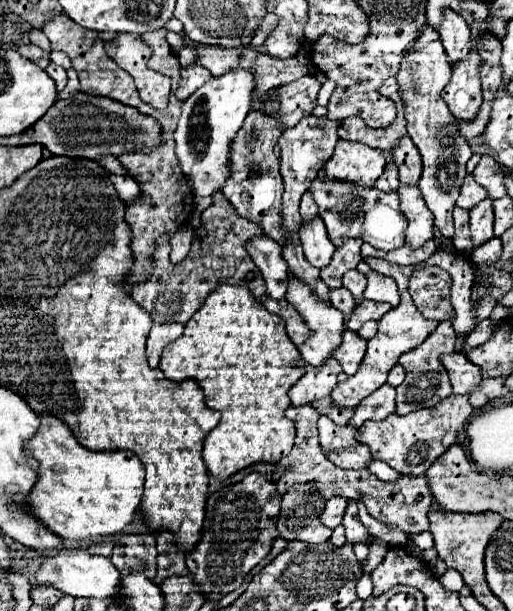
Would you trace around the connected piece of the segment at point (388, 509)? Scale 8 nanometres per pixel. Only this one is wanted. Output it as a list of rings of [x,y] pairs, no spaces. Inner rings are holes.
[[[312,405],[288,407],[286,417],[292,419],[296,425],[296,445],[292,447],[290,455],[286,455],[274,465],[274,471],[272,471],[272,481],[280,495],[284,495],[294,485],[314,485],[314,491],[320,493],[322,499],[342,496],[346,499],[364,501],[372,517],[388,523],[390,527],[400,527],[406,535],[428,531],[428,509],[432,505],[432,495],[424,475],[420,477],[402,475],[398,481],[392,483],[392,481],[380,481],[368,469],[358,469],[358,471],[340,469],[334,463],[330,463],[330,459],[324,455],[318,443],[316,421],[320,415],[314,411]]]

